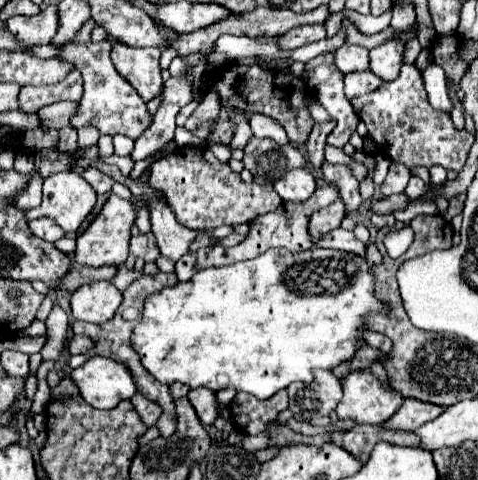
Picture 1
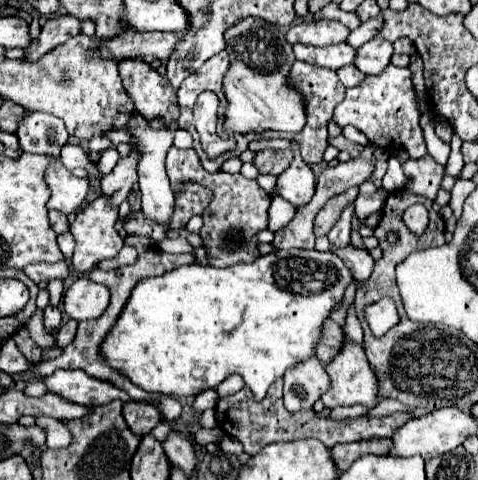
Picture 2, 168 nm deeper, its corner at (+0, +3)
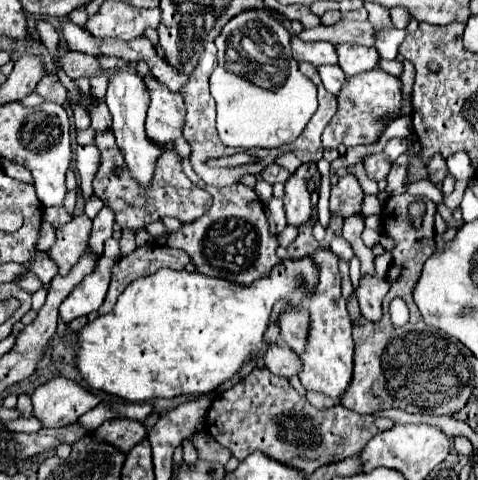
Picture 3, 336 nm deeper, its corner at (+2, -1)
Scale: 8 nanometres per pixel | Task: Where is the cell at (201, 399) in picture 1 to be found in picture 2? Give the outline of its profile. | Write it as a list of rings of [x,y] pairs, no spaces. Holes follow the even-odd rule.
[[[204,390],[204,392],[200,392],[200,394],[196,396],[196,400],[194,400],[194,410],[200,414],[200,412],[204,412],[204,410],[208,410],[208,408],[214,408],[216,402],[218,402],[216,390]]]

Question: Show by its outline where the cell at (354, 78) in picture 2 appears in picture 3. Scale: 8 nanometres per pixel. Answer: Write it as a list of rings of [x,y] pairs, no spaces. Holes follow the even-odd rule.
[[[320,66],[318,72],[320,72],[324,88],[336,96],[342,90],[342,84],[346,82],[346,74],[342,72],[342,68],[340,66]]]

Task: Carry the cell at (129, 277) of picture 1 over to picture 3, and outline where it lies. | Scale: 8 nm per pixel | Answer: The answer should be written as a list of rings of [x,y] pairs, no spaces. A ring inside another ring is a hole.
[[[122,230],[122,240],[120,240],[120,256],[128,256],[136,248],[134,244],[134,232],[132,230]]]

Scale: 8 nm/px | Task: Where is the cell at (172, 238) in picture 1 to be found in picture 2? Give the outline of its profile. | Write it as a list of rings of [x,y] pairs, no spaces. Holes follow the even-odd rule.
[[[136,110],[132,112],[126,132],[130,134],[130,144],[132,148],[138,152],[138,186],[140,186],[140,194],[142,194],[142,212],[156,220],[156,222],[170,222],[172,212],[174,212],[174,192],[168,184],[168,174],[164,168],[164,160],[166,160],[166,152],[174,142],[174,132],[170,130],[154,130],[150,128],[148,120],[144,116],[140,116]]]

